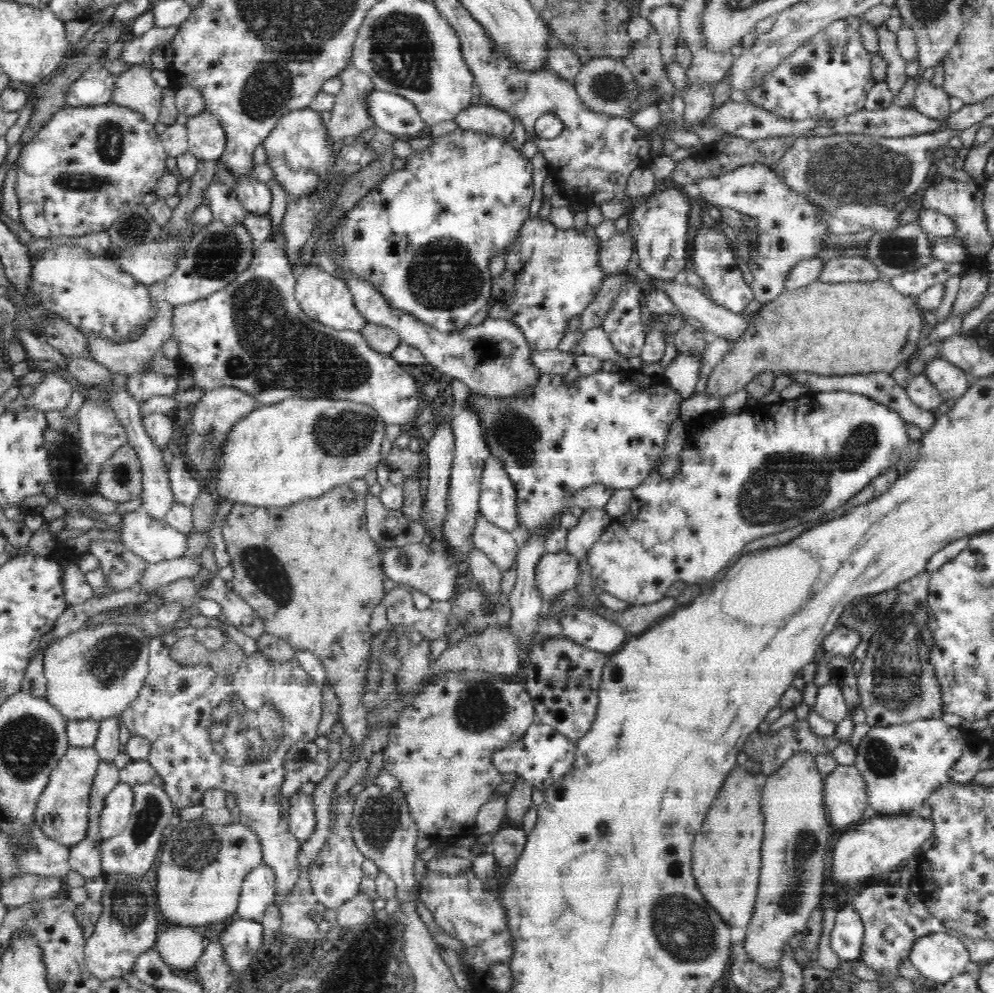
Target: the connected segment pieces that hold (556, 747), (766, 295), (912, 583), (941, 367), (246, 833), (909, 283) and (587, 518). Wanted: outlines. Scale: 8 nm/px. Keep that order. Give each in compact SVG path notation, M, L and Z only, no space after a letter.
M536 723L519 743L514 743L504 750L495 752L493 763L502 776L517 773L520 780L532 784L536 791L544 792L572 768L575 750L574 743L560 737L548 726Z
M744 166L722 178L699 179L694 182L698 197L705 206L714 208L731 208L742 216L755 218L758 226L758 246L751 248L753 262L749 265L753 274L752 290L755 299L762 308L772 306L785 291L784 280L788 270L802 260L814 257L820 250L820 243L825 236L818 221L822 219L823 210L807 204L803 198L791 194L773 170L764 166Z
M924 571L899 586L898 604L871 638L867 657L862 660L864 665L857 674L859 699L866 713L866 724L872 728L938 720L944 714L941 691L927 662L932 645L926 627L927 610L917 606L928 596L930 577L931 573Z
M940 356L927 360L924 369L918 375L926 377L926 382L938 390L945 401L959 399L968 388L966 385L968 374Z
M202 819L180 821L171 834L167 834L162 846L162 856L156 871L157 905L170 926L180 928L202 928L216 922L230 922L235 918L241 888L246 876L258 865L264 864L262 851L256 835L239 823L212 826Z
M931 260L917 270L906 271L890 281L900 294L917 297L936 285L944 285L944 282L950 280L952 276L961 276L964 265Z
M604 510L582 512L579 523L572 530L568 530L563 552L575 559L587 555L601 539L610 522L611 518Z

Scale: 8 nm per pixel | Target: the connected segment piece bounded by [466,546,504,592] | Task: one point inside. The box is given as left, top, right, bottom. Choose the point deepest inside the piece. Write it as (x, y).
(486, 573)

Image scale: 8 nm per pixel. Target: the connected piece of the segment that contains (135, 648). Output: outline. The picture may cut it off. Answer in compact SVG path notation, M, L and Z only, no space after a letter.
M102 625L95 629L80 626L75 633L58 639L46 648L44 656L44 673L48 679L45 700L64 716L66 721L86 722L104 720L121 716L128 710L142 689L148 673L149 662L148 638L136 627L110 627Z

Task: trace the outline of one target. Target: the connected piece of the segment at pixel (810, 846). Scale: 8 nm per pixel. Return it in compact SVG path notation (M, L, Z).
M810 755L788 759L787 764L777 773L767 777L766 785L761 791L761 811L765 818L765 827L757 899L742 943L743 951L748 954L750 962L766 970L768 974L776 974L776 970L781 969L793 936L806 932L810 915L819 908L819 896L824 884L826 844L834 829L824 811L824 776L818 773L812 760Z

